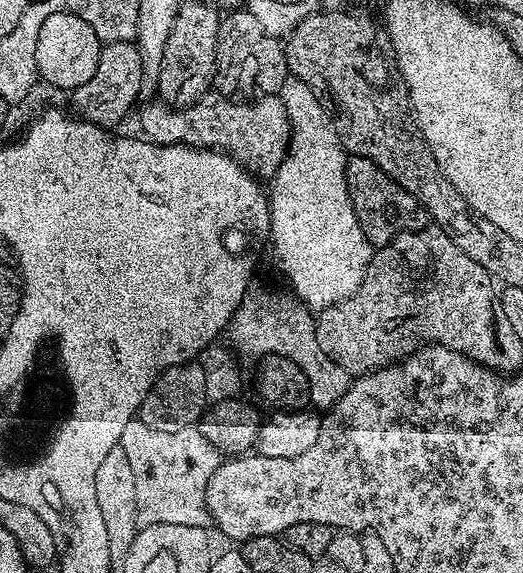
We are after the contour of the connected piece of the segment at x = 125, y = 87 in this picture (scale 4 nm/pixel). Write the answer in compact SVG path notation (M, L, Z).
M133 42L107 43L101 48L95 73L72 91L75 107L73 110L77 118L87 119L89 123L94 123L98 127L117 128L117 123L130 110L135 110L142 94L141 81L141 57L137 46Z

